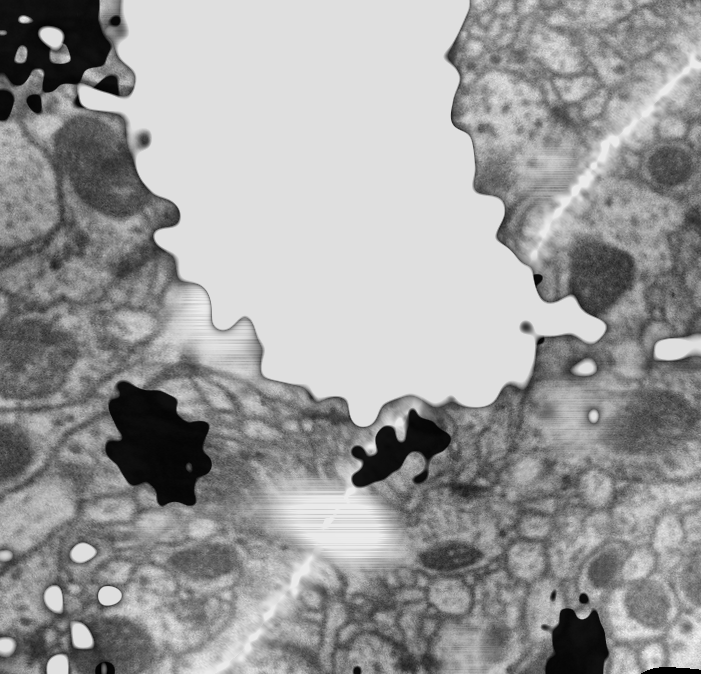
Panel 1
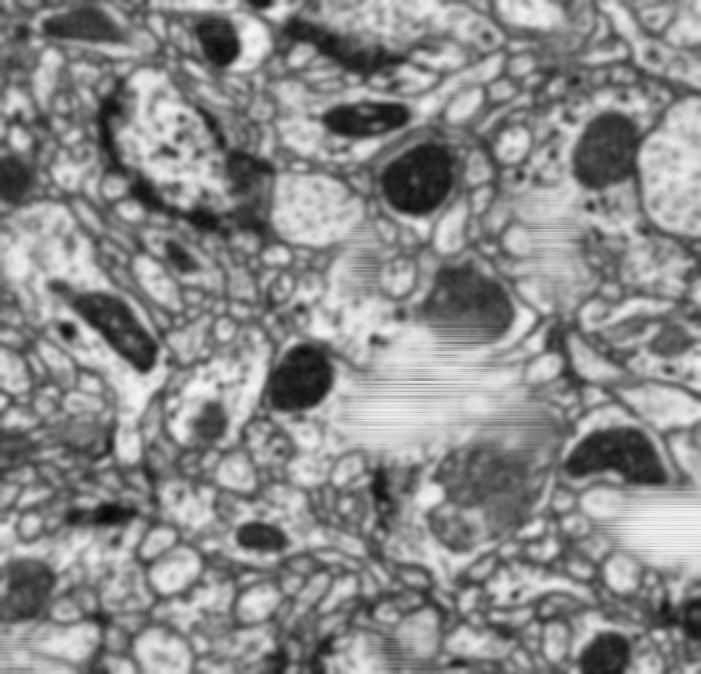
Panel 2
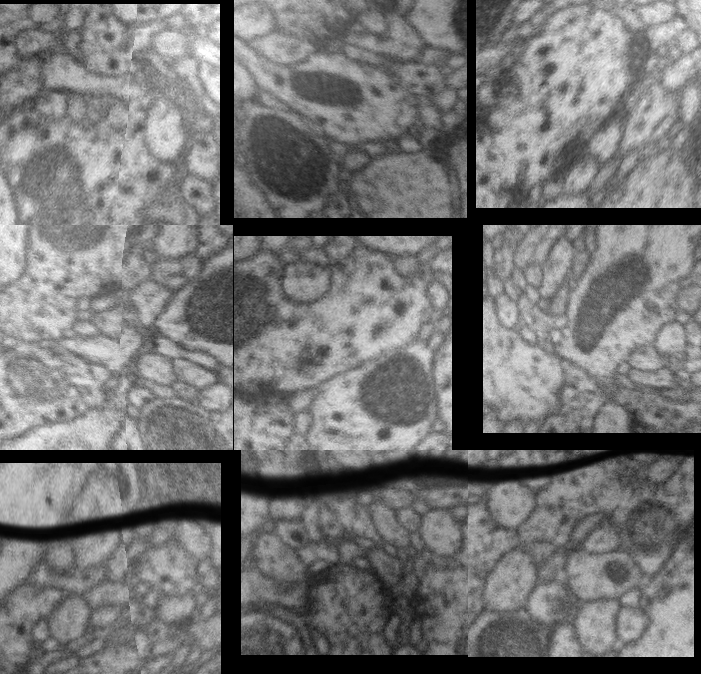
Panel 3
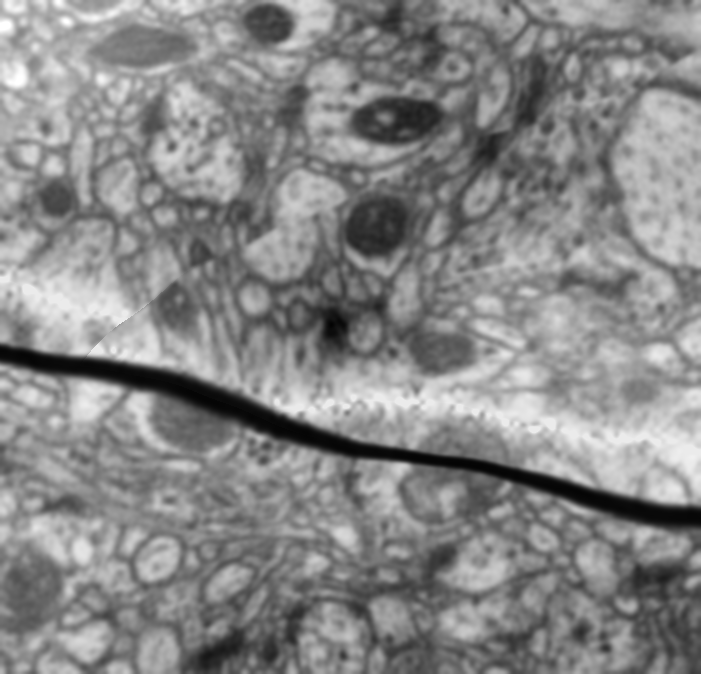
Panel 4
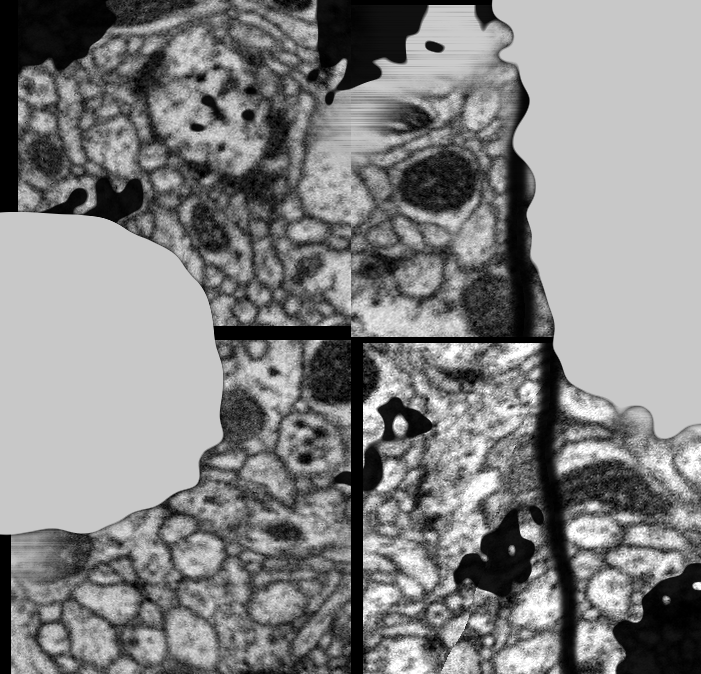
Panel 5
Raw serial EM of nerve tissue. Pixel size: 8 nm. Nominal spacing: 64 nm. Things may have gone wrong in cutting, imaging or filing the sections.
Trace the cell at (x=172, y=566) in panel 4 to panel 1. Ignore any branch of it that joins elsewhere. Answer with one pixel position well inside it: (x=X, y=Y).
(x=526, y=558)

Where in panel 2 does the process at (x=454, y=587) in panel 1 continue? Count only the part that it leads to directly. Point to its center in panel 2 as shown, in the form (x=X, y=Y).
(x=258, y=602)

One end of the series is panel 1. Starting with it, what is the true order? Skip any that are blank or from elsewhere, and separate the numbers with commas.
1, 3, 2, 5, 4

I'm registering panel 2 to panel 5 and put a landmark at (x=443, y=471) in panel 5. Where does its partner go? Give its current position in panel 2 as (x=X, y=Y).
(x=394, y=476)

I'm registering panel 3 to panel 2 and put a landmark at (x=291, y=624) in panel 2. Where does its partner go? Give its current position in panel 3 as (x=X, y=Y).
(x=413, y=561)

